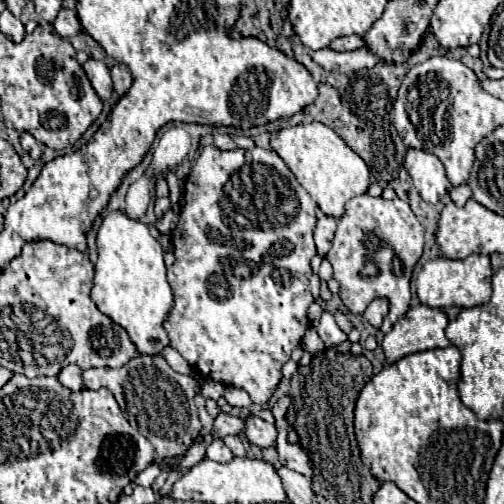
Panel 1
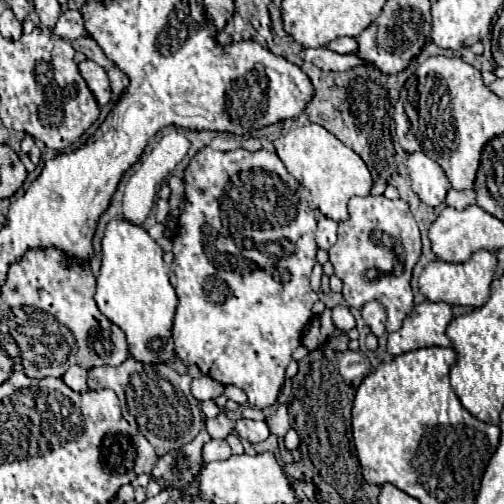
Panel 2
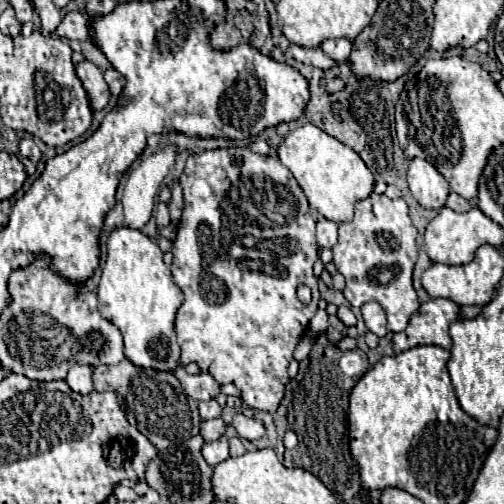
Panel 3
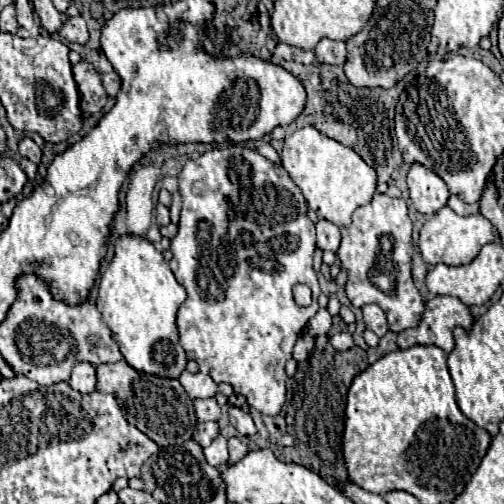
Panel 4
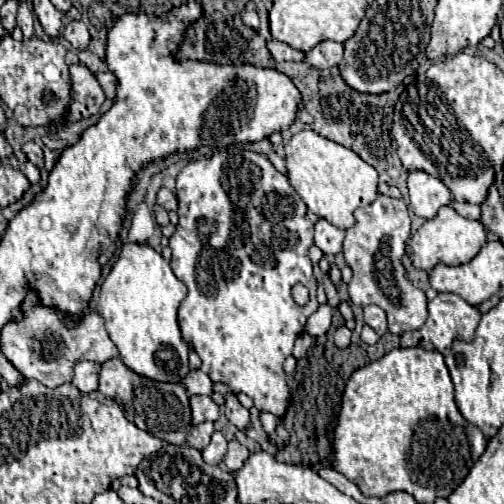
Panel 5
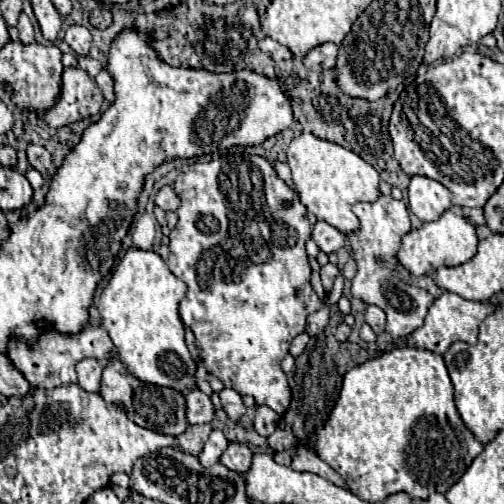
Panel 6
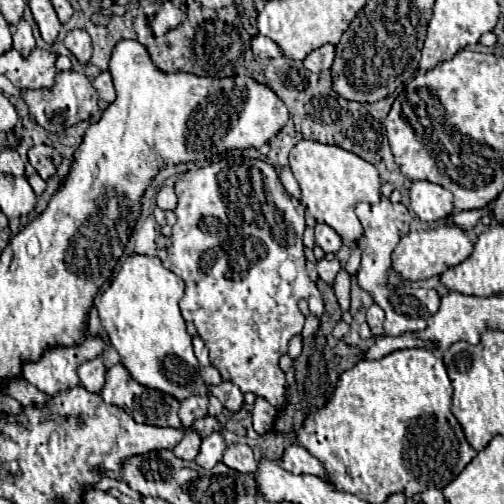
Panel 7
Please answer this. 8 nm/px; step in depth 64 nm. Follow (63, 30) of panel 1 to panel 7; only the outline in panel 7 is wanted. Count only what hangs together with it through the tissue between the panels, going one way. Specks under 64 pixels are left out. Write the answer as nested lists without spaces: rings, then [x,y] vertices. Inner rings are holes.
[[[74,28],[66,34],[66,40],[64,40],[64,46],[84,64],[90,60],[90,54],[92,54],[92,40],[90,40],[90,34],[86,30],[80,30],[80,28]]]

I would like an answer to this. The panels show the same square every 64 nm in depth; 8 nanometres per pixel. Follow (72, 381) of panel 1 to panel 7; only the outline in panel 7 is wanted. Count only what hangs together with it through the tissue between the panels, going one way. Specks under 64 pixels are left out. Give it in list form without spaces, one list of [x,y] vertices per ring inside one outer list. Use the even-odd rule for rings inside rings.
[[[94,358],[94,360],[88,360],[88,362],[78,366],[80,382],[88,392],[100,392],[102,390],[104,372],[106,372],[106,366],[104,366],[102,358]]]

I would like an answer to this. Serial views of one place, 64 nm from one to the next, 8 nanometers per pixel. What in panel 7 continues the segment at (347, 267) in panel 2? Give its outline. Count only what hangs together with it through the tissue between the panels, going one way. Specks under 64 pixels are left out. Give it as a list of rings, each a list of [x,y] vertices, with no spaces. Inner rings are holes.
[[[382,196],[378,204],[356,204],[356,216],[362,222],[364,234],[356,240],[356,246],[362,252],[362,264],[356,274],[356,282],[362,290],[366,290],[372,300],[386,312],[384,332],[388,336],[402,336],[406,332],[420,332],[426,328],[426,316],[436,312],[440,306],[440,296],[434,290],[426,288],[410,288],[410,286],[390,286],[388,270],[392,268],[392,252],[398,240],[408,232],[410,212],[400,202],[390,202],[390,198]]]

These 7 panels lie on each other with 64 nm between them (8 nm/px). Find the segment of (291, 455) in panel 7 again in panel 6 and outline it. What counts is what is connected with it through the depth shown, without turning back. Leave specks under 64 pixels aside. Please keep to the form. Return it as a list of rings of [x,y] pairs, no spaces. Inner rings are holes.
[[[298,446],[298,452],[296,452],[296,456],[292,458],[292,464],[290,464],[290,466],[292,466],[292,468],[296,468],[296,470],[302,470],[302,472],[318,474],[318,476],[326,478],[328,482],[336,484],[338,488],[344,488],[344,490],[352,492],[352,490],[348,488],[346,480],[344,480],[336,470],[332,470],[326,462],[322,462],[314,452],[308,452],[304,446]]]

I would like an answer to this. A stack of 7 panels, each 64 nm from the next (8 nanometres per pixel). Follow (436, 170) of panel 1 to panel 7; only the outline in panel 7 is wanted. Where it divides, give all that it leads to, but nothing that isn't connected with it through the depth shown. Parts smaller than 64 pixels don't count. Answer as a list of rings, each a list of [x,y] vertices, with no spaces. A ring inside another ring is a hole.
[[[414,180],[410,186],[410,206],[422,222],[438,222],[452,214],[452,194],[440,184]]]

